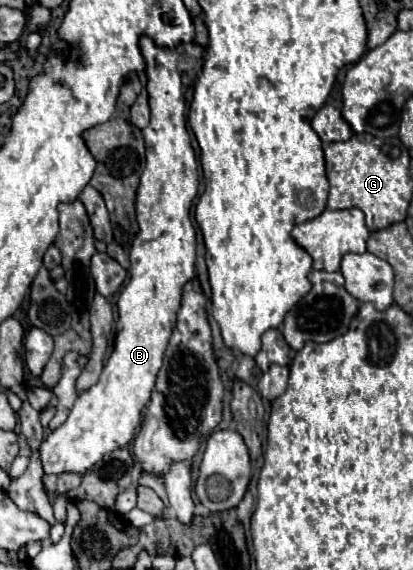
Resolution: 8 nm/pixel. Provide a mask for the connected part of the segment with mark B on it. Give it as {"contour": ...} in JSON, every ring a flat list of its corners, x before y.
{"contour":[[141,37,139,41,141,53,147,63,147,93,149,93,149,105,151,105,151,123,143,129,145,145,147,145,147,163,141,175,141,183,137,189,137,223,139,233,131,245,129,259,129,283,123,287,119,301,117,301,117,337,115,347,111,351,109,361,103,367,103,373,99,381,81,391,67,421,59,425,43,443,41,443,41,463,45,473,79,473,83,475,87,469,91,469,101,457,113,449,125,447,133,441,139,425,141,425,141,411,149,403,151,391,155,387,157,373,163,365,163,353,167,349,171,331,175,327,175,319,181,307,181,291,185,281,195,277,195,229,191,225,189,209,193,203,193,197,197,195,197,159,195,151,191,147,191,139,187,133,185,123,185,91,191,85,193,77,201,71,203,65,203,49,197,43,183,43,179,47,167,49,157,47,149,37]]}

